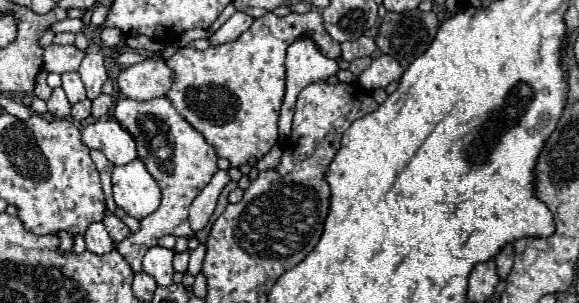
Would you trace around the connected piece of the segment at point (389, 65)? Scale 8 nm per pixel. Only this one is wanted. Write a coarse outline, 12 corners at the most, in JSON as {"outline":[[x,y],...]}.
{"outline":[[380,55],[358,77],[364,89],[384,89],[398,81],[404,69]]}

